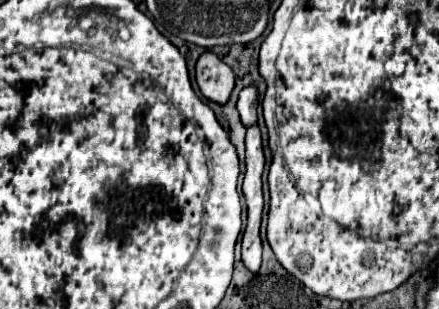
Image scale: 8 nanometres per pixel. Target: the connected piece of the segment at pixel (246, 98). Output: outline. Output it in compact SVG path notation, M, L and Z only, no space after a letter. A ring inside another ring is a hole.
M254 84L242 88L238 98L238 112L244 126L250 126L256 122L256 108L258 108L258 90Z

